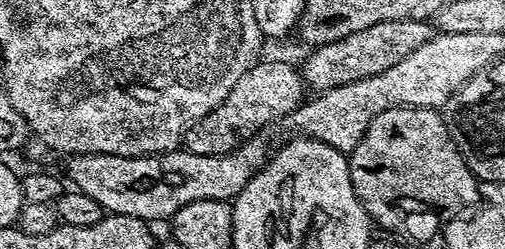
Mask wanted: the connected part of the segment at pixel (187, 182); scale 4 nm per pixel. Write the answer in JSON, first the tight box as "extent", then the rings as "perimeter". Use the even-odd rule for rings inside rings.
{"extent":[64,132,271,223],"perimeter":[[[268,132],[248,137],[238,149],[223,155],[195,155],[188,151],[158,153],[151,157],[120,157],[102,153],[70,153],[64,158],[68,180],[91,195],[110,214],[131,215],[156,223],[171,219],[179,207],[195,199],[232,202],[271,156]]]}

